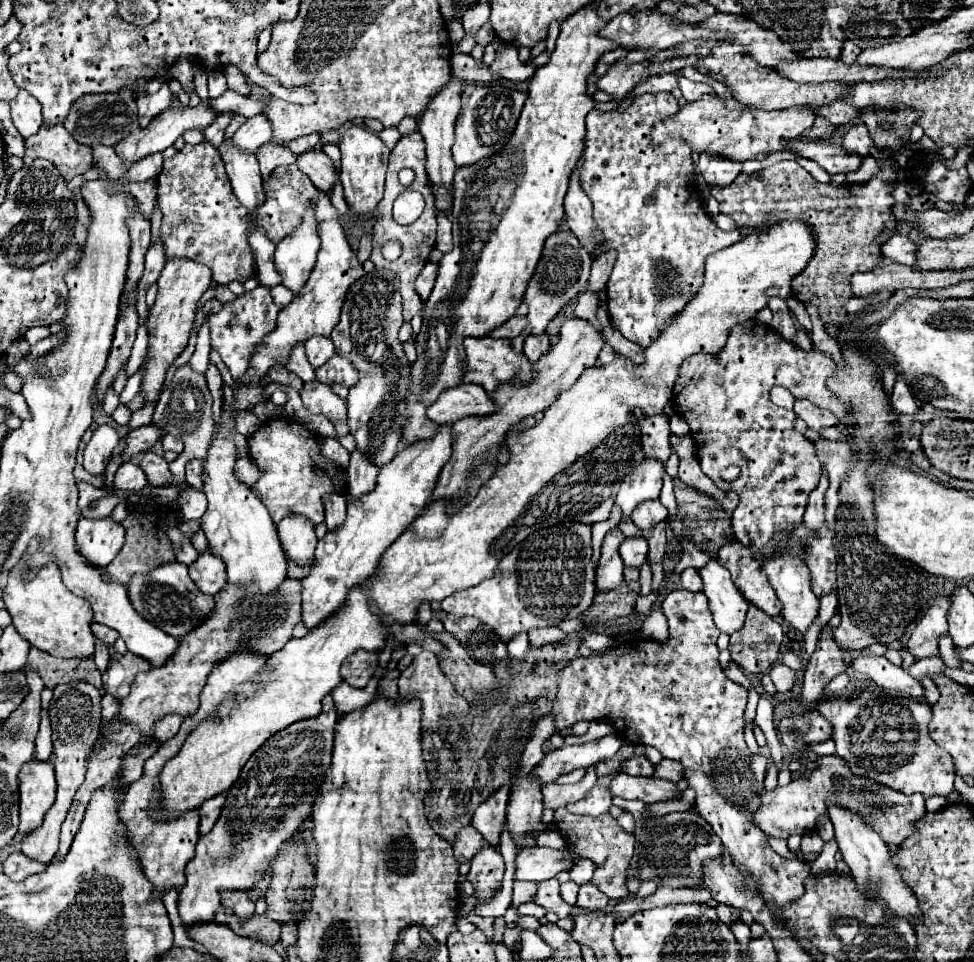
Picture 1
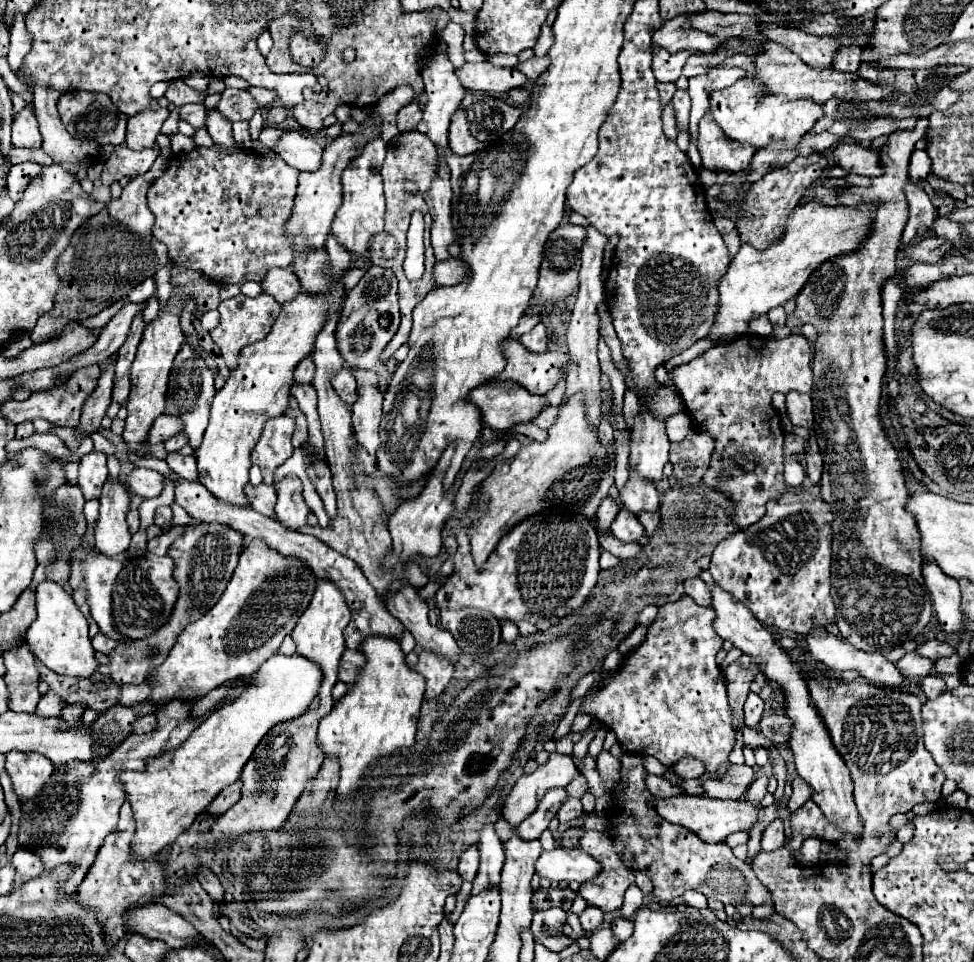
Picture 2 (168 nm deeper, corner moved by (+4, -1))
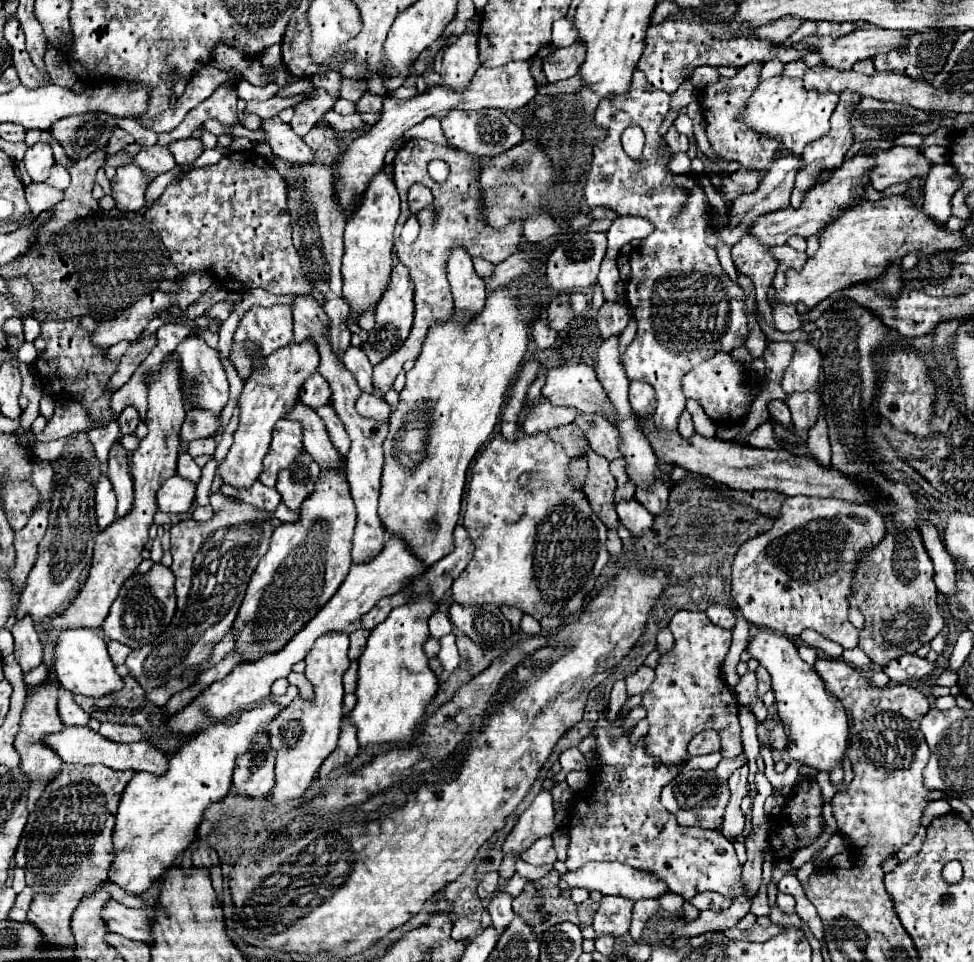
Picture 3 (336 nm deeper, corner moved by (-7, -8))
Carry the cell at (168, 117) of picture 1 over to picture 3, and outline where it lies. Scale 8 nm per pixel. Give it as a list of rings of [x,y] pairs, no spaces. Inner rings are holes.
[[[126,164],[116,168],[116,178],[112,180],[112,198],[116,200],[116,208],[130,212],[138,210],[144,204],[144,192],[154,178],[140,170],[136,164]]]

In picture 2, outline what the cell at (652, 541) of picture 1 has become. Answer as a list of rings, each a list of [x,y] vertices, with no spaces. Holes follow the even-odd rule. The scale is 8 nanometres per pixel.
[[[643,511],[643,513],[639,515],[639,519],[641,519],[647,535],[653,535],[653,531],[659,527],[659,511],[653,511],[653,513]]]

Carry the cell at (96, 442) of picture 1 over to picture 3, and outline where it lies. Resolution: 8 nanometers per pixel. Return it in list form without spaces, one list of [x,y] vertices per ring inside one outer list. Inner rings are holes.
[[[102,472],[96,482],[96,516],[100,530],[104,530],[116,520],[114,512],[116,512],[116,494],[106,472]]]

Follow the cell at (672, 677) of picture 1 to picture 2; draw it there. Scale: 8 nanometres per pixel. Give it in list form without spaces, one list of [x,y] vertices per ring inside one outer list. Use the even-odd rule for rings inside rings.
[[[681,597],[675,603],[659,607],[655,623],[649,627],[647,641],[623,661],[623,665],[607,677],[607,681],[581,703],[581,711],[593,715],[607,729],[617,735],[617,741],[627,753],[653,755],[663,765],[677,763],[683,757],[695,757],[705,761],[707,773],[725,777],[727,757],[735,745],[735,733],[731,729],[731,713],[727,701],[727,687],[721,669],[715,663],[715,655],[723,645],[723,639],[713,629],[715,611],[701,607],[689,597]]]

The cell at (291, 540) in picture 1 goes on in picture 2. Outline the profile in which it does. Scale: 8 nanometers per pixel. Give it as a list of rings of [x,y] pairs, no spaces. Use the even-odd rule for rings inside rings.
[[[287,475],[275,483],[277,505],[275,515],[287,527],[295,529],[307,523],[309,507],[303,501],[303,483],[297,475]]]

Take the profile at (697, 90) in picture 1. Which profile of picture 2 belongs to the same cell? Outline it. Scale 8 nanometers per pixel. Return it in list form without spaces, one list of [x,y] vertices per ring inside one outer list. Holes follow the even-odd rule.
[[[677,91],[673,95],[673,107],[675,107],[675,121],[679,131],[689,129],[689,109],[691,109],[691,99],[687,91]]]

